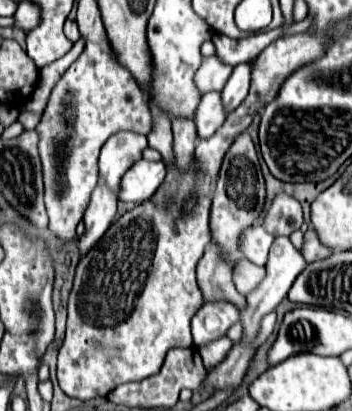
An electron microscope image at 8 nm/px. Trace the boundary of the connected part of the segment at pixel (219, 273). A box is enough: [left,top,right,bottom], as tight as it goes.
[198,243,246,309]

